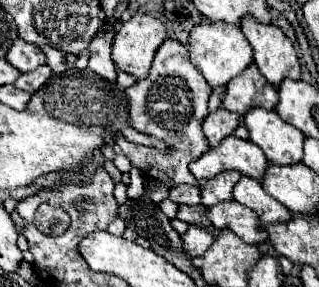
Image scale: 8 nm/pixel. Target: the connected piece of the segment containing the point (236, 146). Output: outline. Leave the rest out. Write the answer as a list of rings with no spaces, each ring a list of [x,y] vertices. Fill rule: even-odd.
[[[236,136],[224,138],[218,148],[210,148],[200,160],[190,164],[190,172],[196,180],[206,182],[226,170],[238,170],[244,176],[262,180],[268,168],[268,160],[250,140],[240,140]]]

